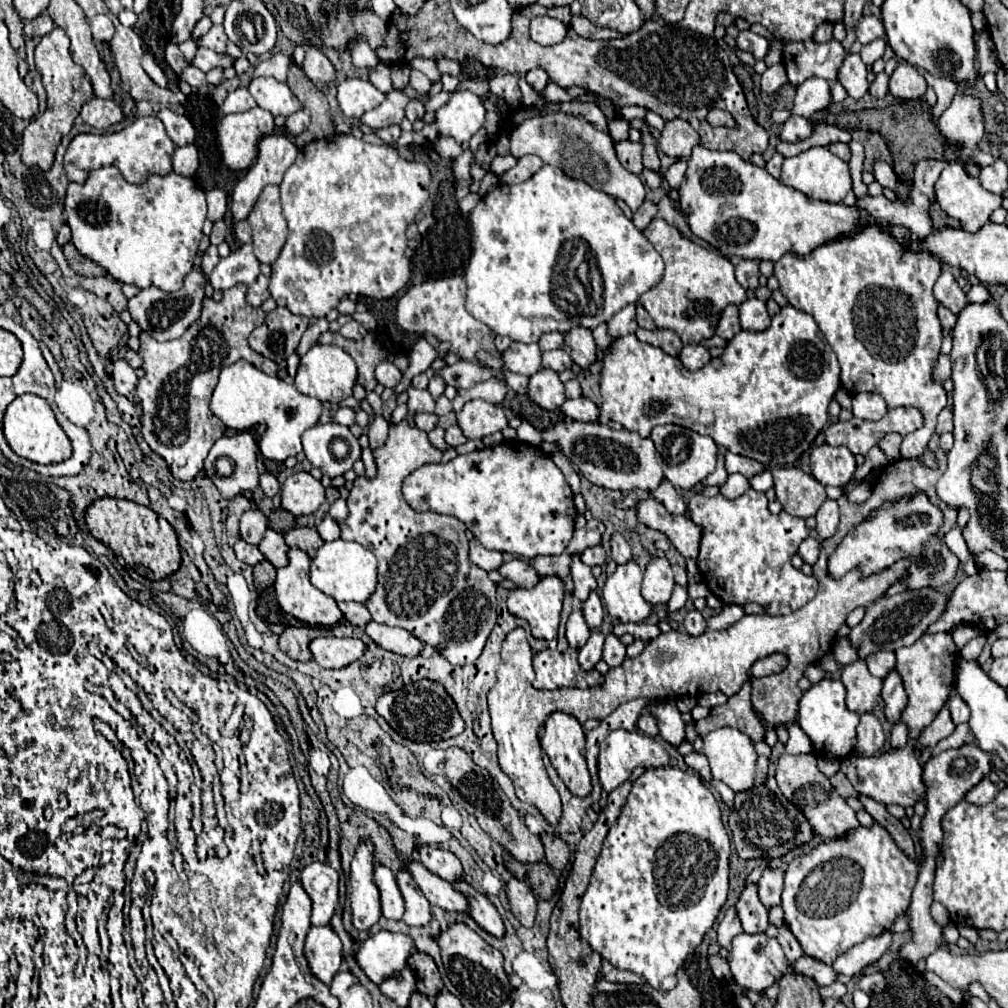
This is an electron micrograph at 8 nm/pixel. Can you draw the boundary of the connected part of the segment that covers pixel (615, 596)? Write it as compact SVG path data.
M636 561L618 565L614 575L606 579L602 599L608 613L622 623L642 623L654 613L654 607L640 593L642 569Z

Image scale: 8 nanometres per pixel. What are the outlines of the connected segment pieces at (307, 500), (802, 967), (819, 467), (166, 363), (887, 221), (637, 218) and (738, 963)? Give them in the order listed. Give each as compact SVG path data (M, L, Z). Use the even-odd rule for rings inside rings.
M294 473L282 485L282 507L292 515L312 515L326 499L324 485L310 473Z
M808 955L800 957L800 959L794 963L794 971L812 977L820 987L828 987L828 985L832 985L832 983L838 979L838 973L836 973L830 965L818 961L818 959L814 959L814 957L808 957Z
M820 445L810 455L810 467L812 467L812 475L822 485L838 487L852 479L856 471L856 461L846 447Z
M234 285L230 289L224 291L222 301L214 301L214 299L204 299L202 303L202 315L198 321L194 321L182 337L160 343L156 341L152 335L148 333L140 333L140 349L138 355L142 357L142 367L146 371L146 375L140 379L138 383L138 397L140 397L140 405L142 405L142 435L146 439L146 443L152 447L154 453L158 453L170 467L174 479L180 481L190 481L196 477L198 471L202 471L204 459L210 451L210 447L214 445L216 439L220 439L226 431L224 423L210 411L210 397L212 391L216 387L218 381L218 373L222 367L236 363L238 359L246 359L250 363L254 363L258 369L262 369L268 375L278 375L280 367L274 361L268 361L264 357L260 357L254 351L252 357L252 347L248 345L248 335L264 323L266 313L262 309L250 307L246 303L246 287L244 285Z
M924 159L916 165L914 171L914 189L910 193L908 203L888 201L884 195L870 197L864 195L856 199L856 207L866 213L862 227L858 227L852 235L836 237L820 247L816 247L810 255L798 257L796 253L786 253L782 259L774 263L774 275L780 283L780 293L790 301L792 307L804 311L814 317L816 325L824 333L828 345L838 357L840 363L840 385L848 395L856 393L878 393L886 399L890 407L916 407L924 417L924 425L916 433L908 433L900 447L902 459L916 459L924 467L938 469L936 455L928 449L928 441L936 429L936 417L946 407L948 393L942 383L932 379L932 371L936 359L940 355L942 345L942 327L936 315L938 303L932 295L932 287L940 275L940 259L932 257L928 251L912 251L910 245L900 243L890 235L892 225L900 225L908 231L910 241L924 241L928 233L932 233L930 219L930 203L934 197L934 183L940 177L940 171L948 165L944 159Z
M644 201L644 205L634 213L634 219L632 219L634 225L642 231L654 219L656 211L658 211L658 205L654 201Z
M740 933L740 935L736 935L732 941L732 951L730 951L728 963L732 969L734 981L740 987L752 989L756 993L764 993L776 979L780 979L784 975L784 971L790 969L780 943L772 937L768 937L766 933L754 933L754 935Z

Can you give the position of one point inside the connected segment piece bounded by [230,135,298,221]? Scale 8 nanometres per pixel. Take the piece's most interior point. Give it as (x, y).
(276, 153)

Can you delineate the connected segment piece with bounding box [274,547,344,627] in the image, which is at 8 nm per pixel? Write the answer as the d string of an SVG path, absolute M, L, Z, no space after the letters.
M290 549L288 551L288 559L290 563L282 569L278 569L278 577L276 577L276 599L282 607L282 611L286 611L288 615L294 615L298 621L302 623L308 623L308 625L318 625L318 627L332 627L336 623L342 621L342 611L338 609L336 601L318 591L312 583L310 583L310 557L308 553L304 553L302 549Z

